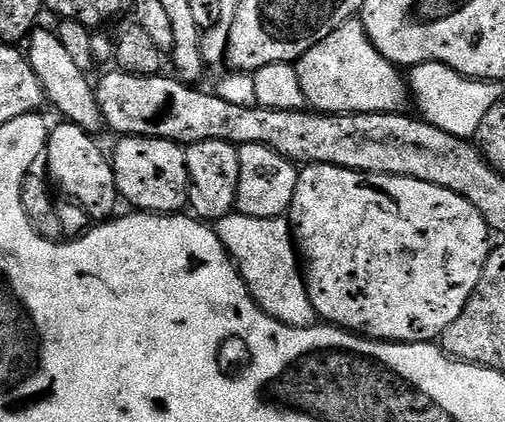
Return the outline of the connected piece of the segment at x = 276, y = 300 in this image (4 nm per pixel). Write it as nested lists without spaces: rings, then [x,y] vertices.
[[[235,212],[219,218],[216,229],[248,292],[261,310],[292,328],[319,325],[318,313],[312,308],[312,300],[306,291],[304,270],[289,217],[253,218]]]

